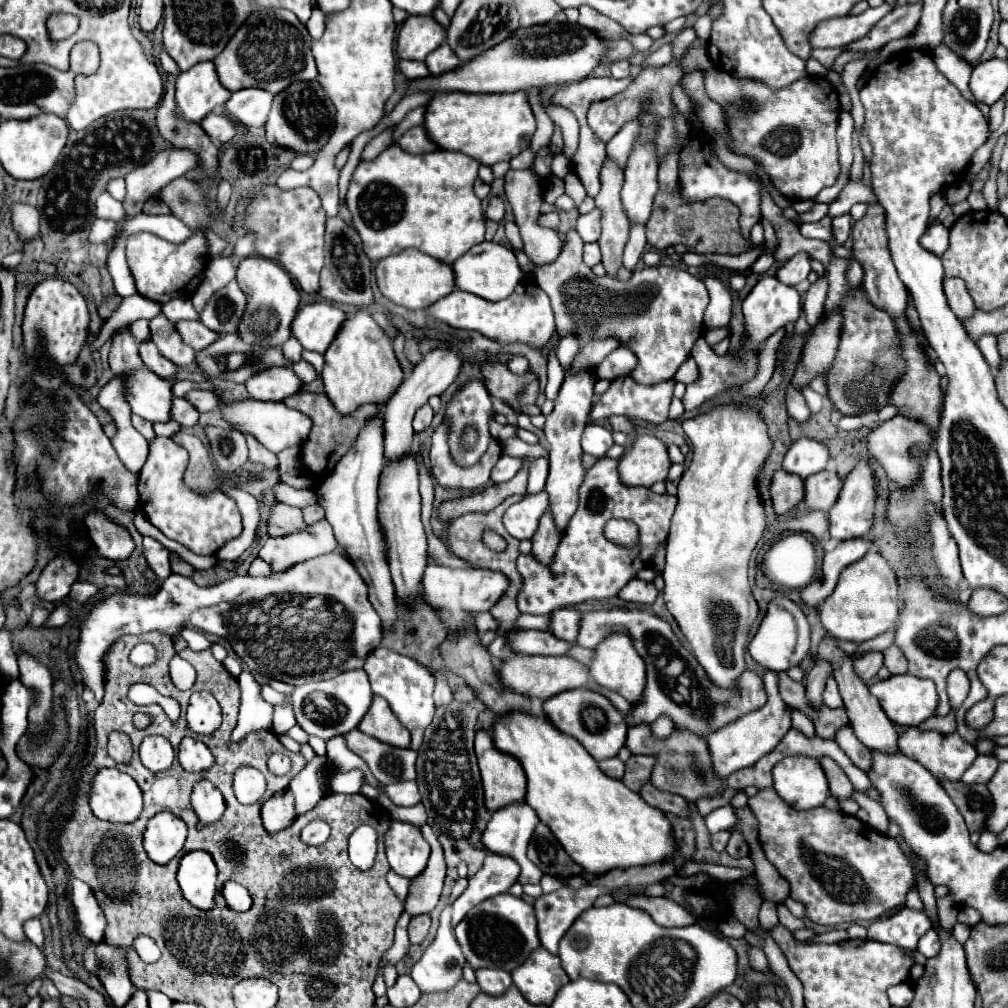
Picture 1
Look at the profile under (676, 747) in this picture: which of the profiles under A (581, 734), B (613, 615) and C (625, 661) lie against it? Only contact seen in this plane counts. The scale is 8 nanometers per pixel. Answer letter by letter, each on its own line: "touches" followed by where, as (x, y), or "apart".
A: touches (626, 735)
B: touches (691, 730)
C: apart

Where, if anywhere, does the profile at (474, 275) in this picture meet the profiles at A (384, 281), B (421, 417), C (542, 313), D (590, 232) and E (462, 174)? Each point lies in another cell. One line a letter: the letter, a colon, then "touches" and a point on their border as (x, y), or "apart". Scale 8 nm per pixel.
A: touches (453, 276)
B: apart
C: touches (486, 298)
D: apart
E: touches (467, 251)

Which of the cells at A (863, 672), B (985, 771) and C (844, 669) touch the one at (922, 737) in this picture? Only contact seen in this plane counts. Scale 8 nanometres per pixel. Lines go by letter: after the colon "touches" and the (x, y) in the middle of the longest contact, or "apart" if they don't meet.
A: apart
B: touches (968, 766)
C: touches (897, 743)

